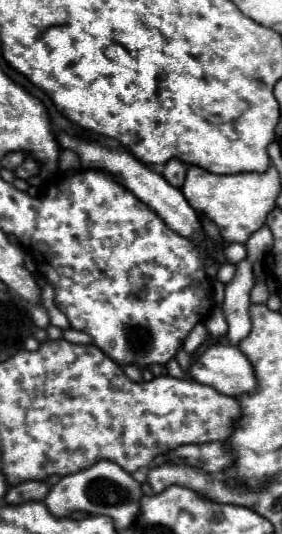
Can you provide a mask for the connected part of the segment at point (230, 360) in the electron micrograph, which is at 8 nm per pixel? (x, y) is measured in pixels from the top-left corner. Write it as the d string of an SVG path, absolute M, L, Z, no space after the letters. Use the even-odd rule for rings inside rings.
M209 345L199 359L191 359L187 375L223 395L255 391L255 373L247 357L235 345Z

